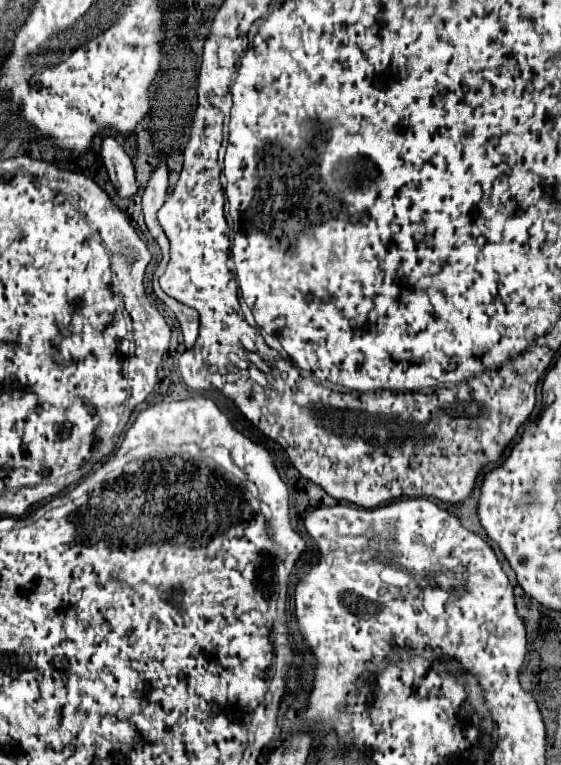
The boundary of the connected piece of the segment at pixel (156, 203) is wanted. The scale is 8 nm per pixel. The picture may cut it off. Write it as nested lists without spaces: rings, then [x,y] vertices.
[[[158,158],[156,166],[150,174],[150,180],[144,188],[144,194],[142,194],[142,212],[144,212],[144,222],[146,222],[152,238],[158,242],[158,246],[164,252],[164,260],[168,258],[168,238],[162,232],[160,224],[156,222],[156,212],[166,202],[166,190],[168,190],[168,166],[166,166],[164,158]]]

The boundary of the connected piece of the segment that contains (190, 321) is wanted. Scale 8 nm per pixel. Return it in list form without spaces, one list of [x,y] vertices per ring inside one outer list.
[[[156,294],[156,296],[174,312],[174,316],[176,316],[178,322],[180,322],[182,334],[184,334],[184,346],[186,346],[186,348],[192,348],[194,342],[196,342],[196,338],[198,338],[198,326],[200,326],[200,322],[198,322],[198,312],[196,312],[194,308],[188,308],[188,306],[176,302],[174,298],[168,298],[166,294]]]

